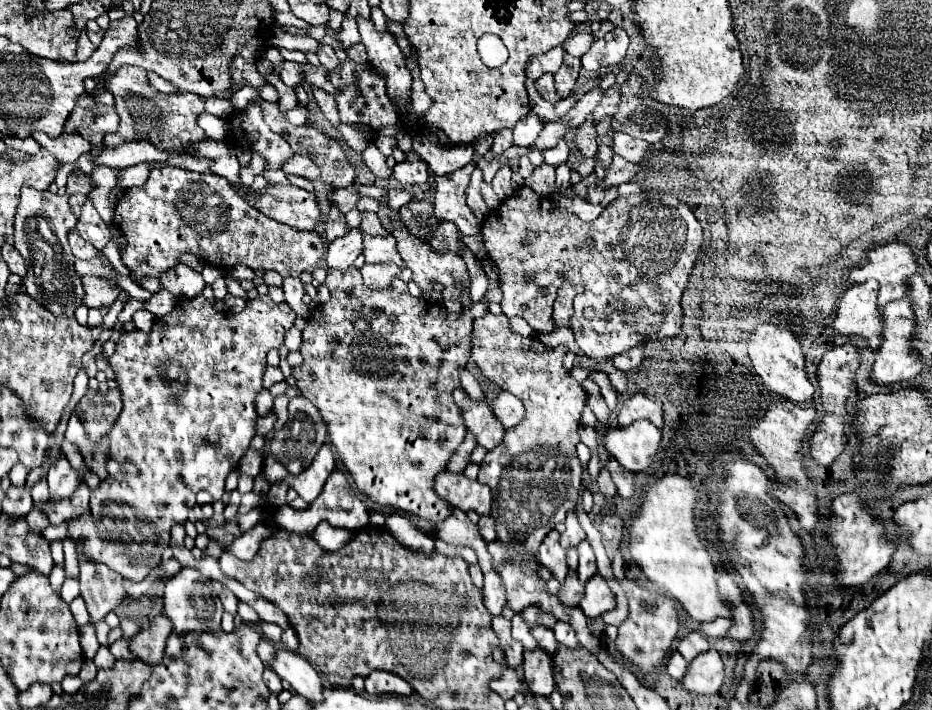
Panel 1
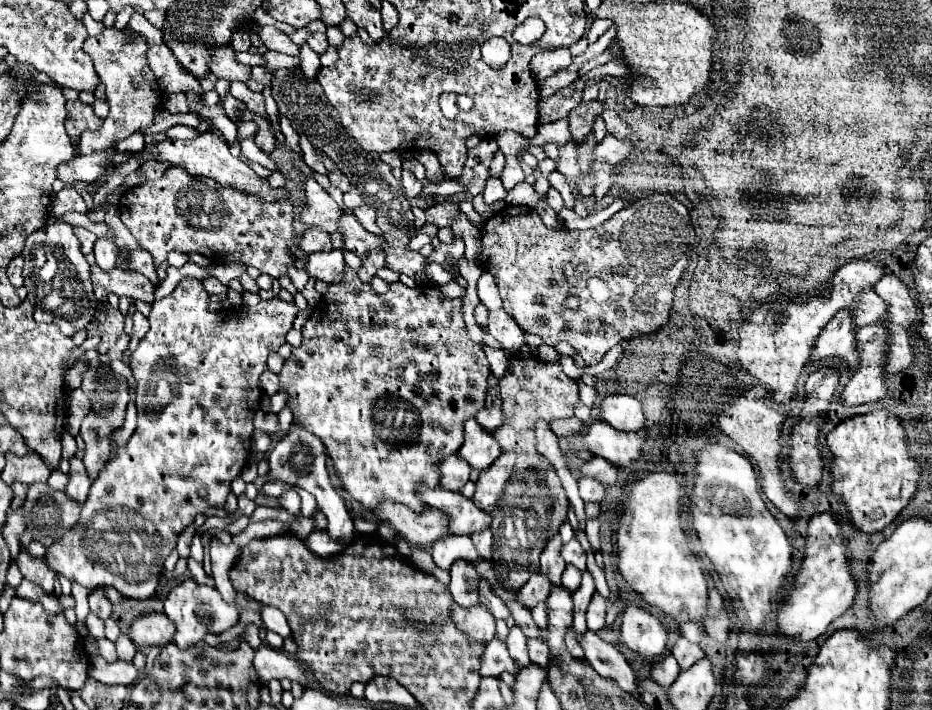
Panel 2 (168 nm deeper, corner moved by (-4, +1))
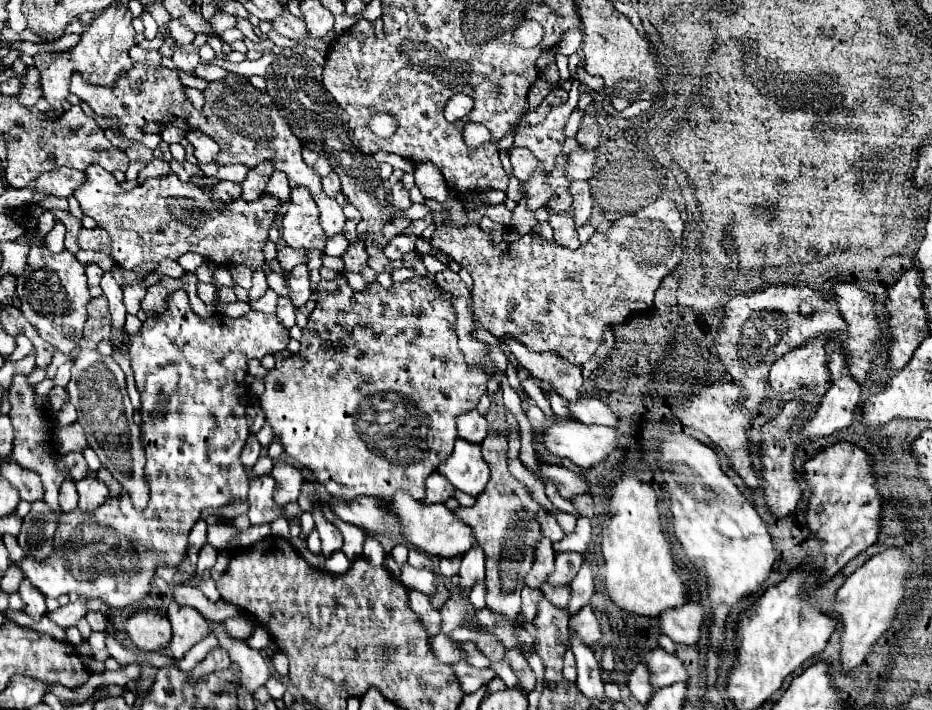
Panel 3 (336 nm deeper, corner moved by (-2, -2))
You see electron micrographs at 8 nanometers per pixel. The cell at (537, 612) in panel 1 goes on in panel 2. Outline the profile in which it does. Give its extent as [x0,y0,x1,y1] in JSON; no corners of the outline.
[505,600,541,638]

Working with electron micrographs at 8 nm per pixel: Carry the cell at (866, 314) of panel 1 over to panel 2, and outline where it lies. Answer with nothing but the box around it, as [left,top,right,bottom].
[807,310,859,372]

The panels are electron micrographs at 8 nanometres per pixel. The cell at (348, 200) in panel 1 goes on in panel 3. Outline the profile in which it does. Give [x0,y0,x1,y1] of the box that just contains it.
[281,187,327,251]

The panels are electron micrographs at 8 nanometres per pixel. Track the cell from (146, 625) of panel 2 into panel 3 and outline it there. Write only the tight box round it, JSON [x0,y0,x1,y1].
[125,611,171,651]

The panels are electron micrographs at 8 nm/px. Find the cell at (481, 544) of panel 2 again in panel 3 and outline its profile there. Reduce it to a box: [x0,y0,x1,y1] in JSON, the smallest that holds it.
[459,545,485,589]

